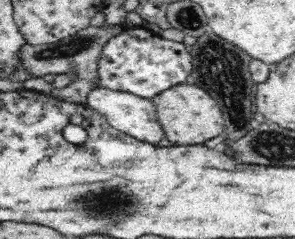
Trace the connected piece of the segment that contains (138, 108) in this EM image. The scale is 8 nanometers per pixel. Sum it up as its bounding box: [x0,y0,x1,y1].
[85,86,164,144]

